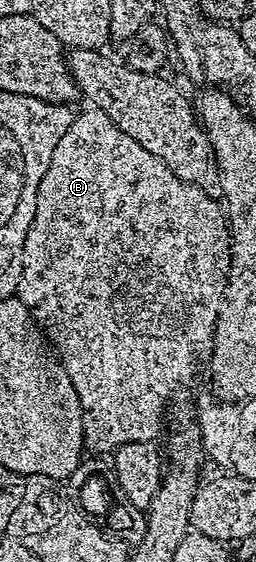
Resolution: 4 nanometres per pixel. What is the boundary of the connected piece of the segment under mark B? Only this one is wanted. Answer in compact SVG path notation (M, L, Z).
M89 107L83 108L83 110L83 113L79 112L75 116L72 127L68 127L68 131L64 131L64 135L60 138L60 143L56 143L56 151L52 151L52 163L48 163L48 171L44 171L44 179L40 179L40 187L36 195L36 215L28 227L26 238L24 239L24 247L22 248L22 270L20 271L16 296L30 313L34 324L42 330L43 338L52 346L57 360L62 362L63 367L66 368L68 379L72 381L72 387L75 388L79 405L82 408L83 446L89 452L91 449L94 453L110 455L124 443L153 442L155 440L154 436L162 429L162 416L166 413L166 404L169 403L170 396L177 391L178 385L184 384L193 375L194 368L198 365L198 357L202 357L202 359L209 358L214 347L214 328L222 310L222 303L226 300L226 283L230 279L230 226L223 206L219 202L217 205L210 198L213 196L207 190L196 187L192 183L184 183L184 179L172 175L172 171L168 171L168 167L164 167L164 163L160 163L160 159L156 159L156 155L152 155L149 151L144 151L144 147L140 147L140 143L136 143L136 139L128 139L128 135L124 135L124 131L120 131L120 127L116 127L116 123L112 123L112 119L108 119L108 115L104 115L104 111Z

